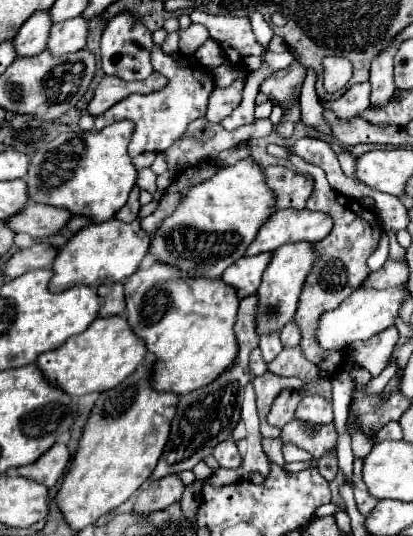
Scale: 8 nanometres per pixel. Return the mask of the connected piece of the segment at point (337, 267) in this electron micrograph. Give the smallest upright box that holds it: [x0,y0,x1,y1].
[288,154,382,378]

